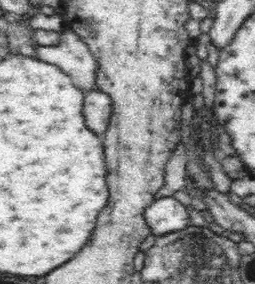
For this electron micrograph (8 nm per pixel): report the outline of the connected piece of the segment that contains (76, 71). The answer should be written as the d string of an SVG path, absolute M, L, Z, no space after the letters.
M65 29L58 44L36 46L36 58L63 70L82 90L94 90L96 86L97 62L87 44L74 32Z

